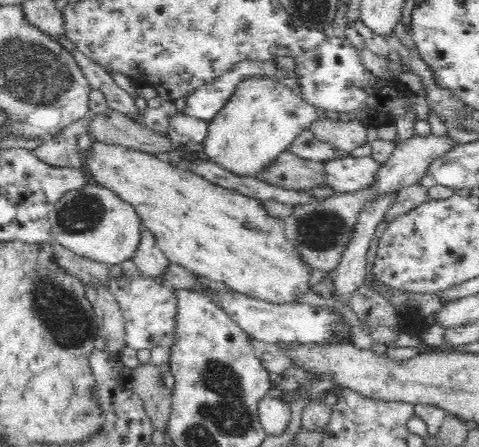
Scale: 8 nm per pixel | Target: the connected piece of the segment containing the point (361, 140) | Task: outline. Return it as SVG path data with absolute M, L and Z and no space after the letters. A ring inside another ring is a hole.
M318 119L309 128L312 136L327 144L337 154L347 155L354 148L364 146L368 125L361 122L341 122L340 120Z

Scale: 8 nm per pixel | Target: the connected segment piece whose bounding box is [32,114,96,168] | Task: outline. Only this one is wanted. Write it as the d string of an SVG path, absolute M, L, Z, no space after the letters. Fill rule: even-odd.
M89 114L50 136L32 151L33 155L54 168L81 168L81 154L76 137L90 128L95 116Z

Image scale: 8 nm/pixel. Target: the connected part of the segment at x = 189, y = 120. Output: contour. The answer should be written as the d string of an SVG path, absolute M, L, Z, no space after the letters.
M179 113L170 120L166 135L174 142L181 142L183 145L196 148L208 138L210 124L210 121Z

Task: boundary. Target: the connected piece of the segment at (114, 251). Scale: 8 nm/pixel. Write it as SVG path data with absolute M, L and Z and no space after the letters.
M86 183L80 190L67 192L53 206L49 220L52 239L75 254L106 266L133 261L140 246L142 221L139 214L116 194L100 186Z

